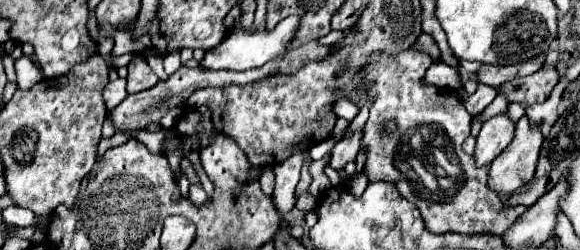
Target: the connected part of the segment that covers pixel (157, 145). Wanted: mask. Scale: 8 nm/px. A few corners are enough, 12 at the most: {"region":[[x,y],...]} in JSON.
{"region":[[165,130],[129,131],[131,137],[143,142],[151,152],[161,152]]}

